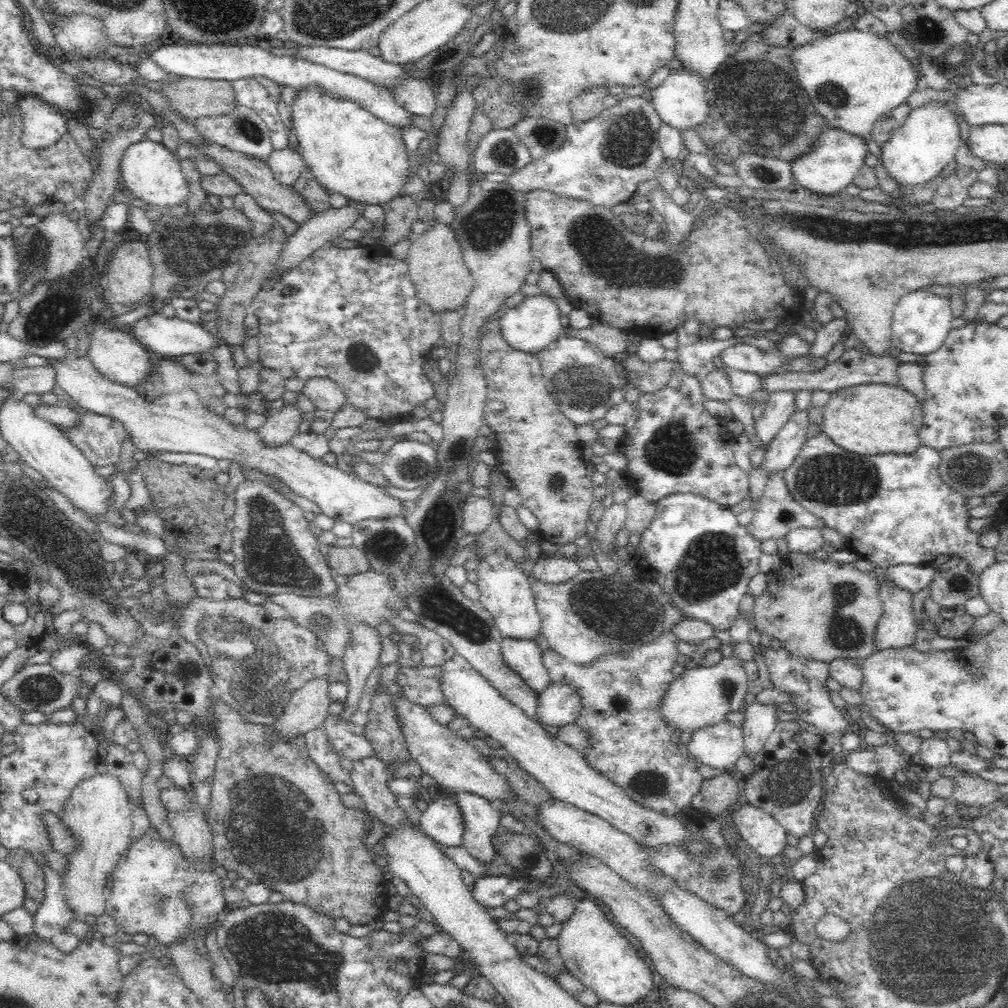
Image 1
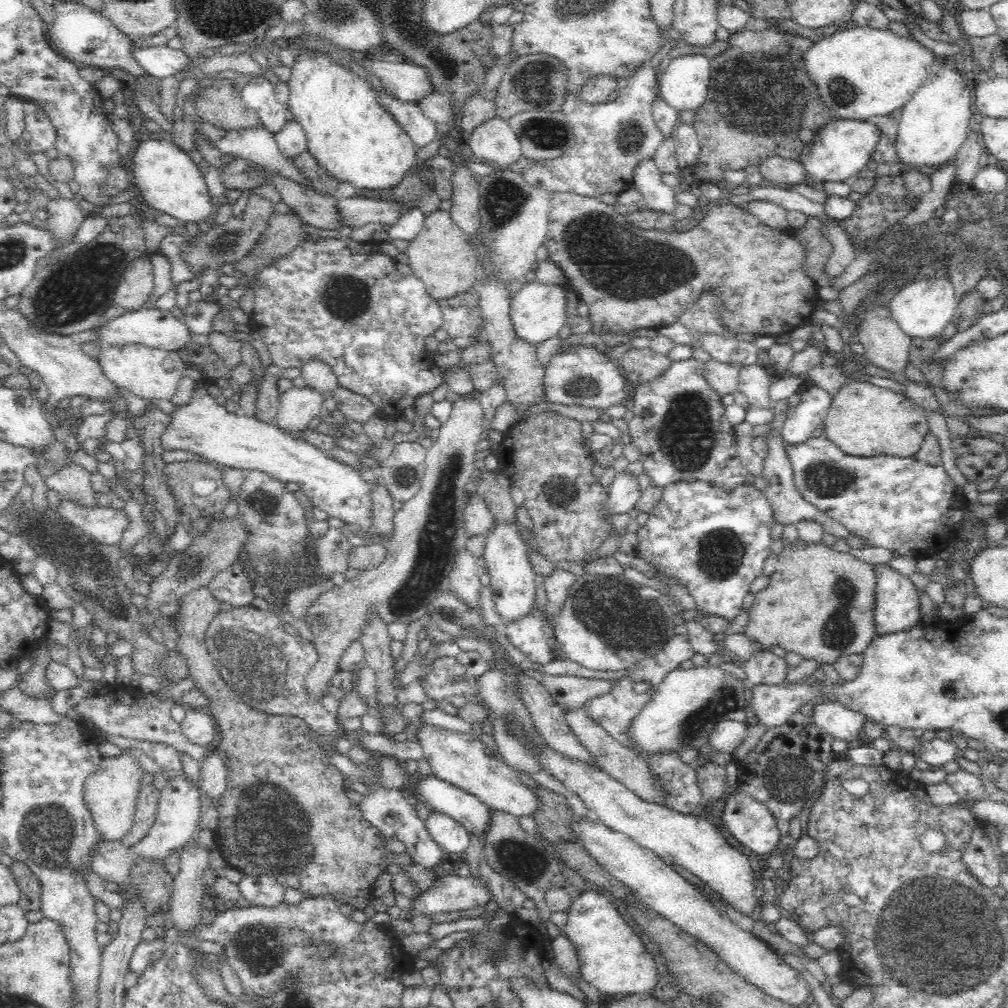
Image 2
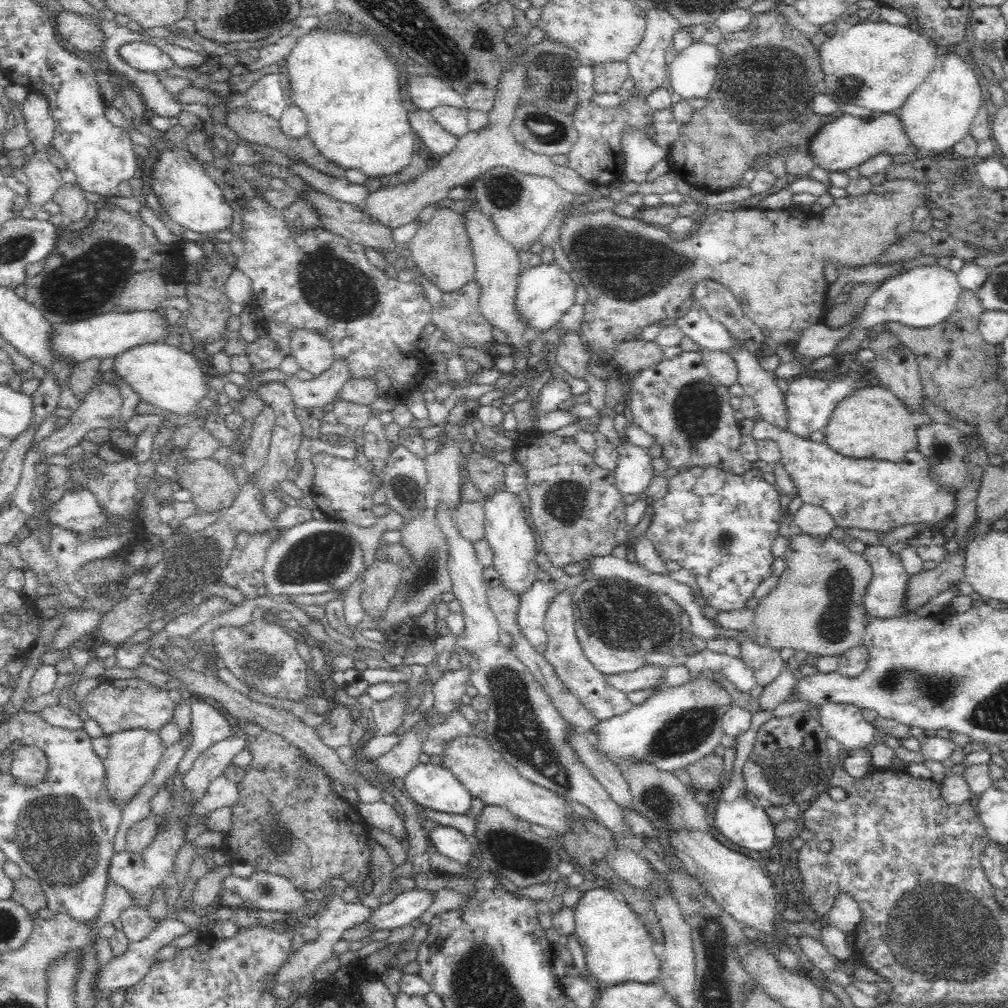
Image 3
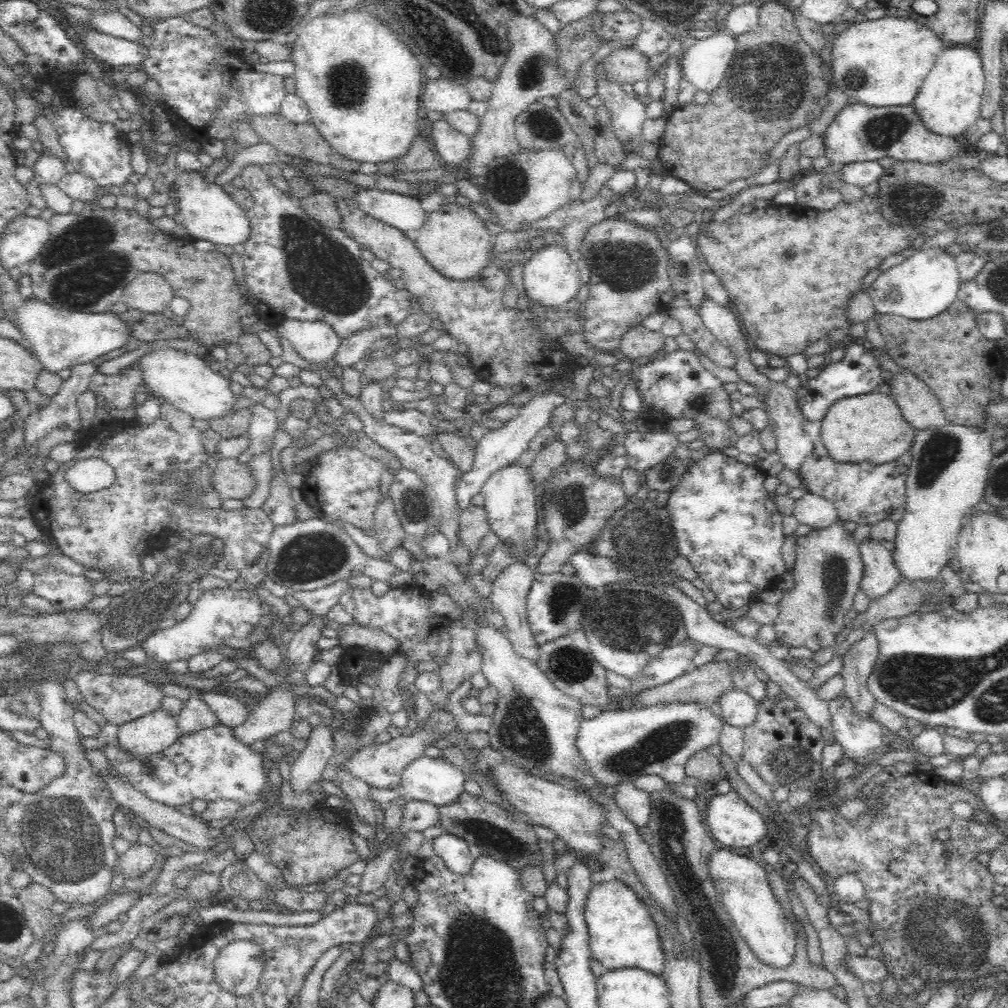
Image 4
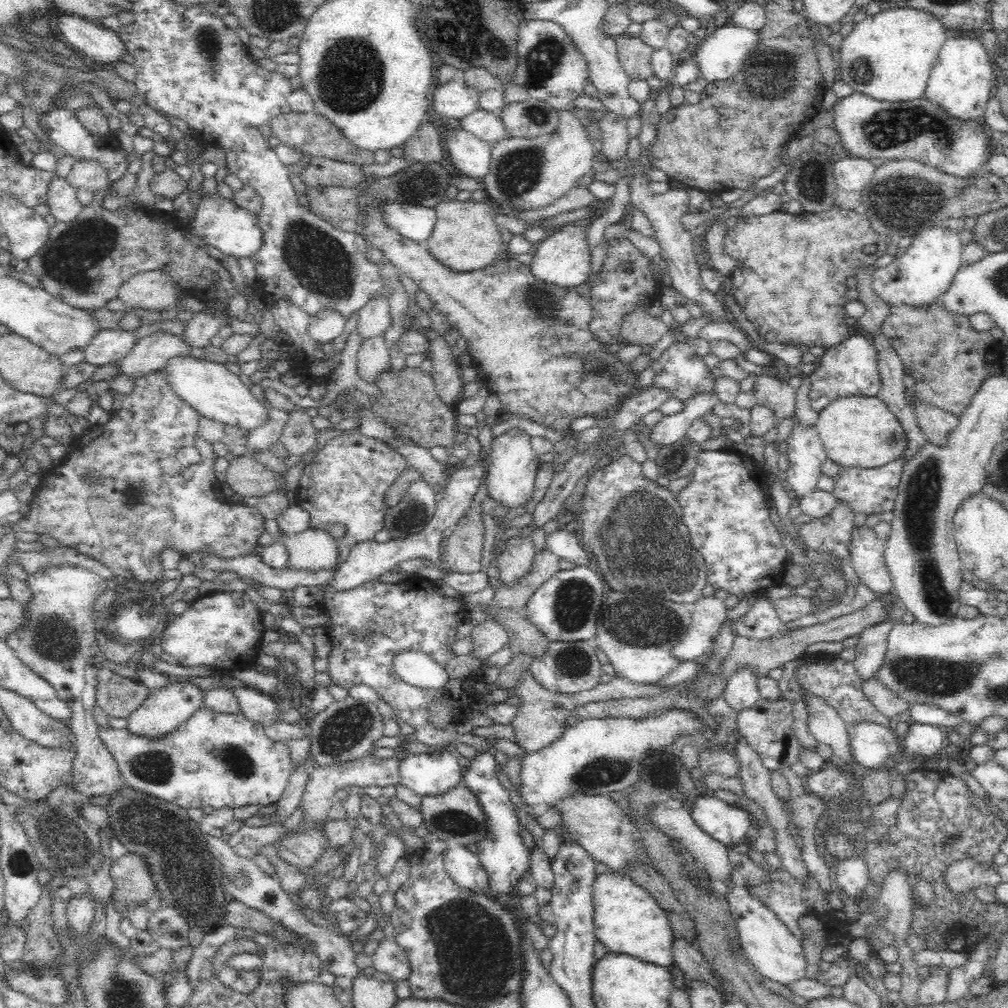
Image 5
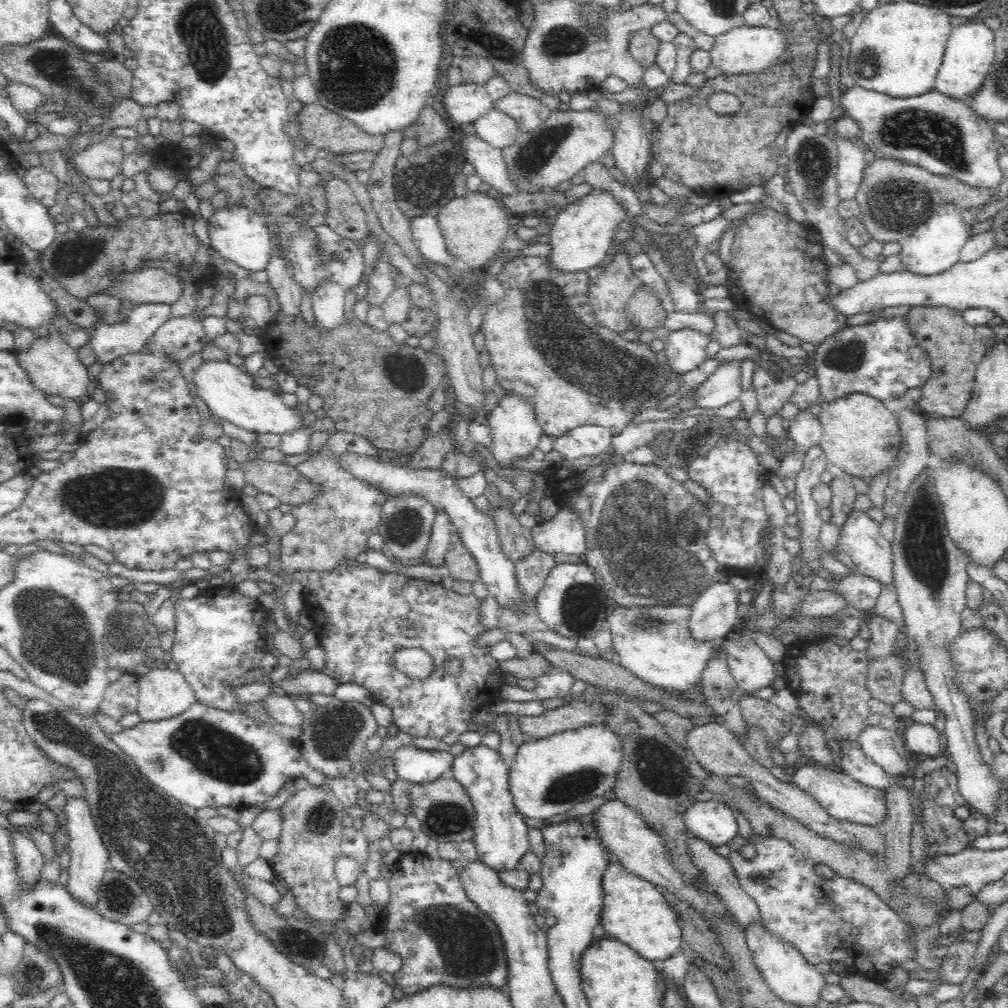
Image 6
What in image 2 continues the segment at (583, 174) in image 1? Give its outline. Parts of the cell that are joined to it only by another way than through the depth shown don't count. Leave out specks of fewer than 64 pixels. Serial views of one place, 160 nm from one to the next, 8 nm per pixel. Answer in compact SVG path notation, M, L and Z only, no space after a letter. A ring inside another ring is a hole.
M652 59L646 60L627 79L626 85L619 91L620 95L615 101L604 102L604 104L590 104L579 98L578 94L568 95L563 102L561 112L568 117L575 135L575 146L570 148L565 155L556 159L550 159L546 164L532 164L522 172L522 179L527 184L539 187L547 192L570 192L580 196L591 198L599 197L601 194L612 193L620 195L632 186L633 173L637 165L643 159L650 159L661 147L663 142L662 131L658 129L653 114L652 102L659 94L658 67L652 65Z

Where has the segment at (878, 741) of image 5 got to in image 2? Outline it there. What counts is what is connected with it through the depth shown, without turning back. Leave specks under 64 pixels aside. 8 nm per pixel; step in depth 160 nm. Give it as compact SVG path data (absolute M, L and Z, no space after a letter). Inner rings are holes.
M838 701L816 704L812 717L819 728L830 734L833 739L853 745L864 741L865 716L861 712L848 710Z

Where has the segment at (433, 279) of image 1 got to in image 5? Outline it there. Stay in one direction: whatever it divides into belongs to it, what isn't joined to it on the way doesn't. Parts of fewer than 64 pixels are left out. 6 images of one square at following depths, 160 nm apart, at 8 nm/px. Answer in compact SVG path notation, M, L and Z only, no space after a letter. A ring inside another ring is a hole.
M446 200L438 204L437 219L428 239L428 250L438 263L457 272L481 270L495 262L505 253L507 244L506 233L498 226L494 218L495 210L499 209L490 202L466 200Z

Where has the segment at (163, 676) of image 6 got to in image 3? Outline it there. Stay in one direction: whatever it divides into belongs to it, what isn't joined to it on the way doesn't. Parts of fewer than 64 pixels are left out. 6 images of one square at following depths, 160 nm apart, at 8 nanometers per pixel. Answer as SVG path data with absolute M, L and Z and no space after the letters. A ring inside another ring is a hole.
M132 728L113 733L109 737L109 747L108 758L103 760L105 768L104 795L114 799L122 807L148 782L167 748L160 739L159 730L150 730L149 728Z

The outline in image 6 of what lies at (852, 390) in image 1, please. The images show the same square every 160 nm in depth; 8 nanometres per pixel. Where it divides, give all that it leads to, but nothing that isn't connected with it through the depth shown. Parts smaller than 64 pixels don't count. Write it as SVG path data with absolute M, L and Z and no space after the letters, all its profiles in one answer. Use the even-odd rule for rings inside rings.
M853 392L844 397L838 398L830 403L824 403L819 414L819 423L822 427L822 438L819 447L824 451L827 462L831 462L842 470L846 475L858 476L861 479L868 479L883 473L895 462L900 450L902 435L899 431L899 424L895 412L888 409L886 404L867 394Z

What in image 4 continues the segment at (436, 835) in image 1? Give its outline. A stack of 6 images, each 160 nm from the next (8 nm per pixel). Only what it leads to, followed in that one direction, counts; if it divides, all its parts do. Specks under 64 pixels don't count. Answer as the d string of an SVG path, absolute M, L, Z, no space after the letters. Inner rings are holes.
M442 833L434 838L435 853L445 862L446 867L453 873L465 875L471 871L475 858L468 850L469 843L462 837L450 833Z

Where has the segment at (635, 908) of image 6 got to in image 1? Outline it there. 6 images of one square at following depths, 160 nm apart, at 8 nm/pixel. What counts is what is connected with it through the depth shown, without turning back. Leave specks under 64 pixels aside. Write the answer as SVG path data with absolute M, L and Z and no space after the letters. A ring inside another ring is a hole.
M589 898L579 900L574 914L562 923L557 939L563 968L600 1000L628 1006L646 997L654 988L652 970L646 959L618 931L609 913L597 901Z

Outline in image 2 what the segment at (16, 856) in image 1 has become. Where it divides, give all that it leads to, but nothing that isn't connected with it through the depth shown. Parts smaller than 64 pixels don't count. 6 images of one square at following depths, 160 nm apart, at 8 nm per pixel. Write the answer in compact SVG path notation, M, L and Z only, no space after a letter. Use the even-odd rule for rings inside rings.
M14 861L10 871L20 890L17 905L26 912L39 910L41 907L41 885L37 876L22 861Z

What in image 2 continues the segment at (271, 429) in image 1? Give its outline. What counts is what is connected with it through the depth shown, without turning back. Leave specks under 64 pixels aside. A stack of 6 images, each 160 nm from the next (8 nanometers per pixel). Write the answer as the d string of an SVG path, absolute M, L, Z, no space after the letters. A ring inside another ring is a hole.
M308 385L300 388L292 386L281 394L279 410L274 423L285 432L290 432L290 430L304 431L313 418L325 413L323 402L328 398L330 398L328 391L318 390Z

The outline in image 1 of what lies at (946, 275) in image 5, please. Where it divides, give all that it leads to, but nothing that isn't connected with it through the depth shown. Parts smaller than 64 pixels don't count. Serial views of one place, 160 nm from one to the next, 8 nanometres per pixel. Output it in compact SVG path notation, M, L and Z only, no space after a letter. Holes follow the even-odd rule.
M927 288L902 296L894 308L891 322L892 347L902 353L932 354L940 348L949 332L956 326L950 301L932 294Z

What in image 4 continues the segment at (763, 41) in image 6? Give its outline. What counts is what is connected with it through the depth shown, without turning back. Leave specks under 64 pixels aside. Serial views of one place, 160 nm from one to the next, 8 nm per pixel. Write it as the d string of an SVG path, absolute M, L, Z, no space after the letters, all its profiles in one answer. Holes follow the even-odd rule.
M714 27L714 34L698 39L680 58L683 78L697 90L710 93L718 89L729 62L733 59L737 40L723 27Z

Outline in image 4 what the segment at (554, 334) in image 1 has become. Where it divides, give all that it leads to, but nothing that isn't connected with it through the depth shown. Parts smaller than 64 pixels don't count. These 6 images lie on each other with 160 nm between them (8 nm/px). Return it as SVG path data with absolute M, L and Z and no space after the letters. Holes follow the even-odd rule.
M550 241L543 248L529 252L524 266L524 286L530 302L540 307L562 307L577 295L581 285L581 274L564 246Z

